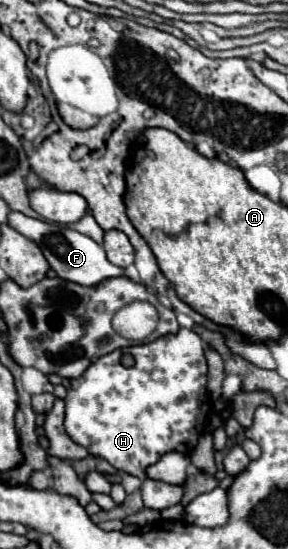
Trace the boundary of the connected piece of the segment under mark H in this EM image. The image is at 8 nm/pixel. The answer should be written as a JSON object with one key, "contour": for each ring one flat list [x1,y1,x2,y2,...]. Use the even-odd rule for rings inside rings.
{"contour":[[180,329,176,335,164,335,164,337,158,337,156,341,152,343,146,343,146,345,136,345,136,347,126,347,126,349,116,349,104,357,100,357,98,361,94,361,78,379,72,379,70,383,70,389,68,389,68,395,66,395,66,421,64,421,64,427,66,427,66,433,82,447,88,449,90,455,96,455,96,457,102,457,106,459,110,465,114,465,116,469,120,471,126,471,138,479,144,479,146,477,146,467,154,465,164,453,168,451,178,451,178,453,190,453,194,449,194,445,198,443,198,437,204,429,204,423,206,419,210,417,212,413,212,399,210,395,206,395,206,357,204,357,204,343,202,339,192,331,192,329],[122,357,128,357,130,363,124,367,122,365]]}

